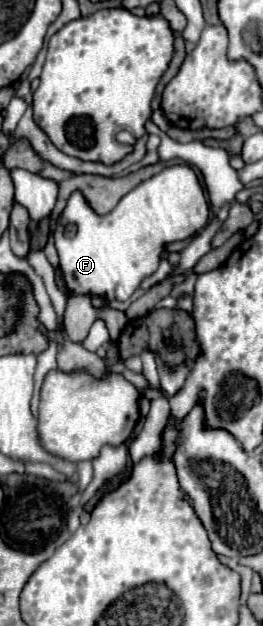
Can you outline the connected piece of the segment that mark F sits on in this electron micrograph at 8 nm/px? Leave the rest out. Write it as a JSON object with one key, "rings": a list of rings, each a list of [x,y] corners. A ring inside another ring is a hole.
{"rings":[[[186,164],[168,166],[162,172],[154,174],[152,178],[140,182],[140,186],[130,190],[108,214],[96,214],[94,210],[88,208],[88,202],[82,198],[82,194],[74,192],[68,198],[66,208],[62,210],[54,232],[54,246],[58,250],[60,272],[64,276],[66,288],[72,294],[104,296],[108,300],[128,300],[140,286],[140,282],[152,272],[156,272],[164,246],[168,242],[186,240],[194,236],[202,226],[206,226],[206,222],[208,222],[208,202],[204,198],[204,192],[200,188],[194,170]],[[148,194],[168,194],[168,206],[158,206],[158,200],[152,202]]]}

